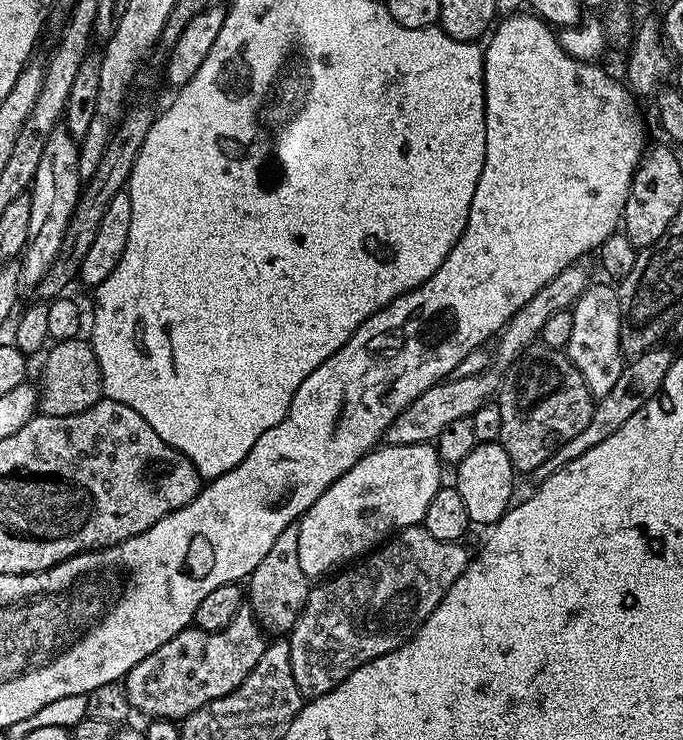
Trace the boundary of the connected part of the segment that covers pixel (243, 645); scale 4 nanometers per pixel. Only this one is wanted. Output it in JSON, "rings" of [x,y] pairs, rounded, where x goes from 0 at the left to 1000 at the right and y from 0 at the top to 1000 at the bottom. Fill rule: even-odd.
{"rings":[[[359,819],[343,830],[343,841],[331,851],[303,854],[277,846],[255,857],[249,868],[231,873],[225,884],[214,884],[202,900],[189,905],[179,920],[180,935],[192,955],[215,970],[264,976],[284,965],[284,959],[302,954],[302,949],[313,949],[313,943],[325,943],[354,927],[392,872],[387,850],[367,820]]]}

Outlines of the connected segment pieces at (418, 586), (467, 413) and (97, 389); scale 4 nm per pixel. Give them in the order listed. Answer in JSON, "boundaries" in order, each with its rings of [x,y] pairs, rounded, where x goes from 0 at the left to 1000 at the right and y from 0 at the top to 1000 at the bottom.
{"boundaries":[[[[619,711],[593,714],[520,765],[464,788],[469,791],[452,799],[439,834],[420,861],[425,900],[441,942],[470,941],[489,932],[514,908],[524,905],[524,900],[587,876],[600,865],[638,823],[641,814],[647,814],[662,788],[682,770],[688,746],[679,738],[666,730],[635,727]]],[[[723,504],[672,508],[630,522],[630,527],[606,538],[606,543],[600,543],[600,549],[594,549],[594,554],[589,554],[589,559],[583,559],[583,565],[577,565],[577,570],[562,582],[561,599],[577,603],[633,600],[644,591],[647,581],[659,576],[659,570],[687,566],[707,546],[716,545],[728,534],[729,508]]],[[[127,458],[83,459],[69,472],[64,484],[64,499],[59,503],[59,519],[56,518],[56,551],[63,561],[120,559],[149,539],[152,508],[143,495],[145,485]]]]}

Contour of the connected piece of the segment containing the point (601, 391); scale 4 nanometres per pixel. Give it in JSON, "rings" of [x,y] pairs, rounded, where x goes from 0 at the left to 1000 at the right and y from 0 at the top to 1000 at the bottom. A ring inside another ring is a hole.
{"rings":[[[862,382],[861,391],[835,418],[840,442],[829,474],[846,505],[852,505],[852,516],[858,516],[868,538],[893,532],[893,526],[903,519],[905,505],[911,505],[917,491],[908,470],[908,396],[895,382],[886,382]]]}

